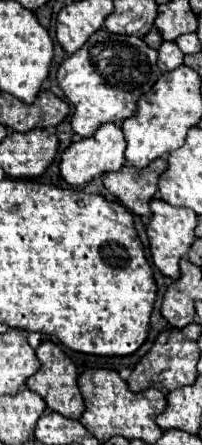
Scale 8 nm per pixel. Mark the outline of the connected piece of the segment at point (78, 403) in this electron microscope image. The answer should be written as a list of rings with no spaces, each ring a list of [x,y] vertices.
[[[44,341],[38,349],[36,349],[36,355],[38,355],[38,361],[42,363],[40,371],[36,375],[32,375],[26,383],[26,387],[34,393],[38,393],[48,409],[68,417],[68,419],[80,419],[82,411],[84,411],[84,399],[82,399],[82,393],[78,389],[78,373],[76,373],[76,365],[70,361],[70,357],[52,341]]]

